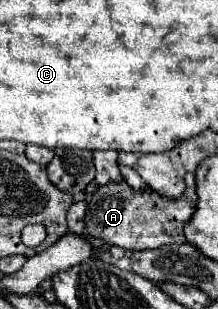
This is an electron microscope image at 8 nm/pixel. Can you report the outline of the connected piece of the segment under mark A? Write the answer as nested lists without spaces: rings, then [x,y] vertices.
[[[187,173],[187,189],[179,199],[169,199],[147,191],[133,191],[123,181],[109,181],[89,197],[89,207],[85,215],[87,223],[85,233],[103,239],[109,245],[119,245],[131,251],[157,249],[167,243],[185,243],[183,225],[193,215],[195,205],[197,205],[197,193],[193,173]]]

